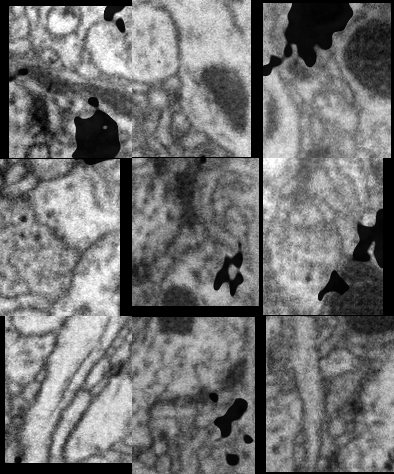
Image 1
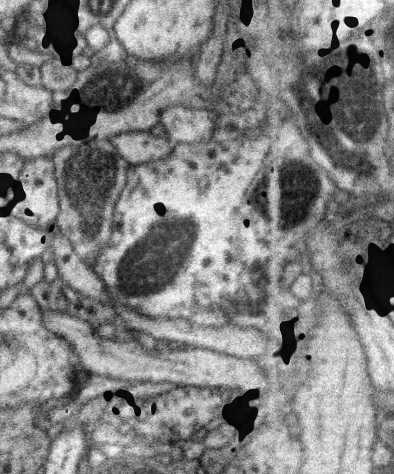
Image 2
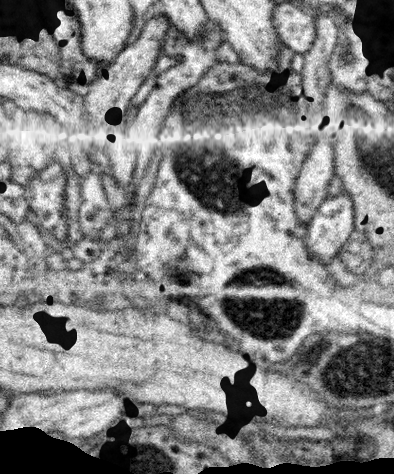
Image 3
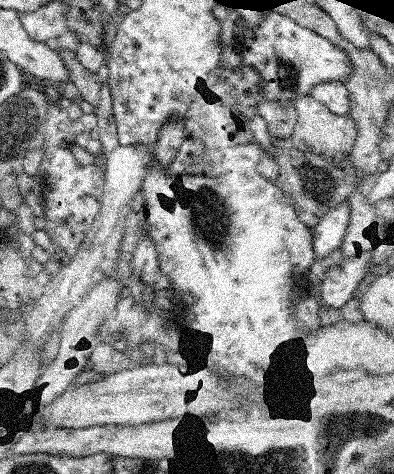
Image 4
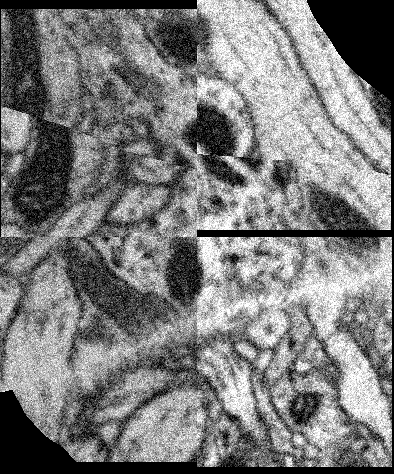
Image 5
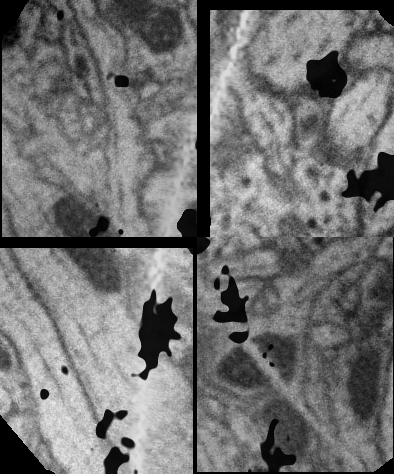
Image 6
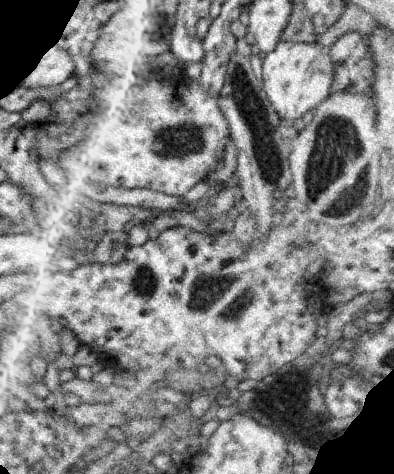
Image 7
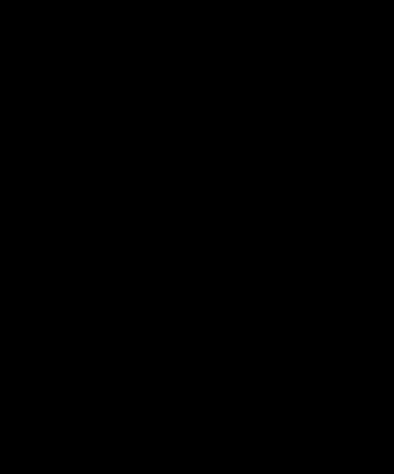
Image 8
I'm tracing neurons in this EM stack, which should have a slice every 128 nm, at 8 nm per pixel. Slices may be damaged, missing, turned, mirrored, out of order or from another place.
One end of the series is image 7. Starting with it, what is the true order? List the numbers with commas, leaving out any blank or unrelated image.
7, 1, 4, 2, 3, 5, 6

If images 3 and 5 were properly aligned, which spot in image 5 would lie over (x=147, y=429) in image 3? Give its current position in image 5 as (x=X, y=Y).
(x=374, y=128)

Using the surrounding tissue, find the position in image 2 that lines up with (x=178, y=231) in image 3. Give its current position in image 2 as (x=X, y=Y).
(x=215, y=283)

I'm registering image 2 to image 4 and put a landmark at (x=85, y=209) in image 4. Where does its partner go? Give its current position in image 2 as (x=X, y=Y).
(x=183, y=392)

